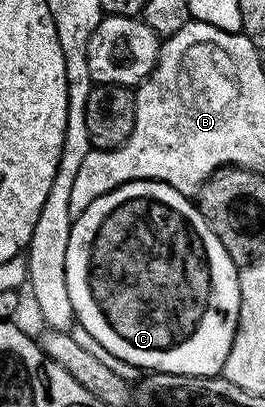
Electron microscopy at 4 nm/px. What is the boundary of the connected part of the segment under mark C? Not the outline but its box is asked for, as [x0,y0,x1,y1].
[65,179,240,377]

